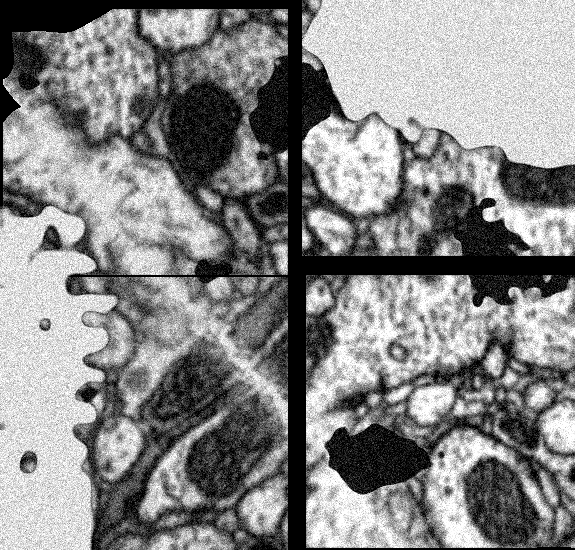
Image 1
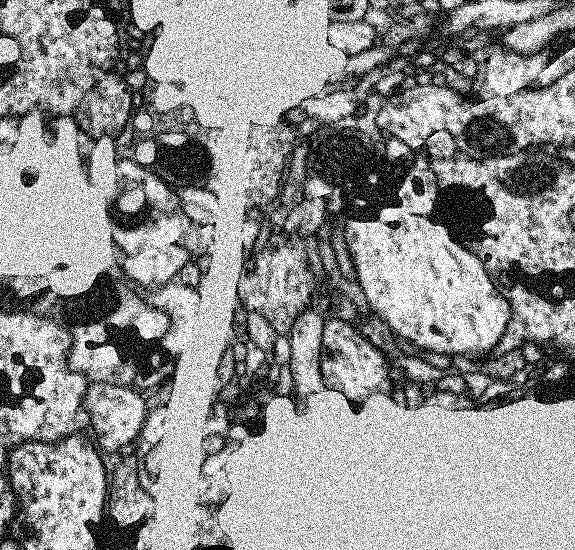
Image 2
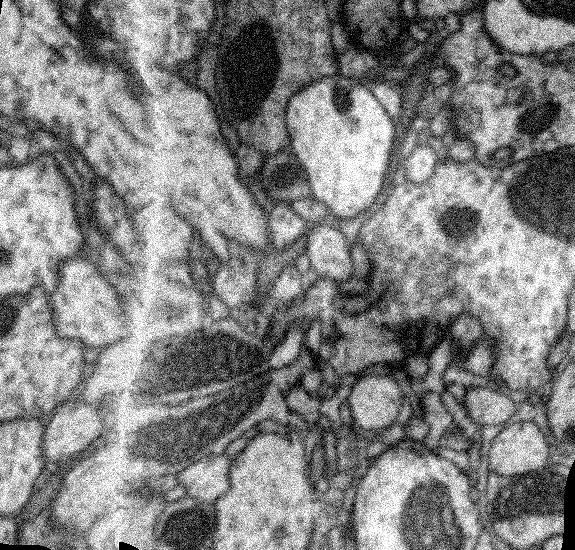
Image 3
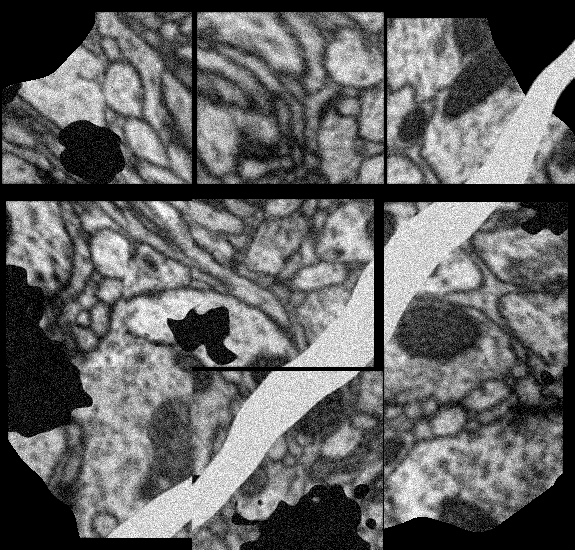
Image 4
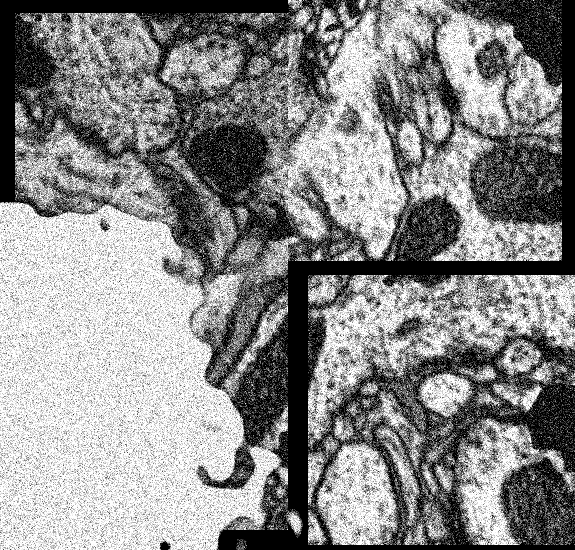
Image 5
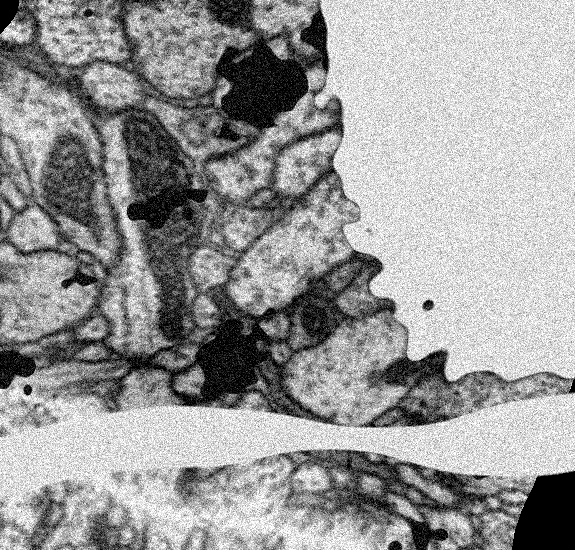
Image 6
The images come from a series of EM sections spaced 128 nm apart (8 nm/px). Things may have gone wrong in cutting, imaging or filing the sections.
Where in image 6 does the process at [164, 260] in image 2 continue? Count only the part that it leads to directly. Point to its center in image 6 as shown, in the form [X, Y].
[296, 168]

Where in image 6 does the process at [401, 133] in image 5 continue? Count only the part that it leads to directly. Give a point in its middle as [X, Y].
[308, 478]

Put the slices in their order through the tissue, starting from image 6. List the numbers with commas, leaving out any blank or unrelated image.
6, 3, 1, 5, 4, 2

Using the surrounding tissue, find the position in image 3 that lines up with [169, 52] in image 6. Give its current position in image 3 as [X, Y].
[32, 378]

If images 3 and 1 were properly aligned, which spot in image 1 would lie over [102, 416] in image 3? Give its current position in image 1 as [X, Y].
[131, 433]

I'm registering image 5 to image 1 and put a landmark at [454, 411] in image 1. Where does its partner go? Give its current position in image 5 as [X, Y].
[483, 405]

